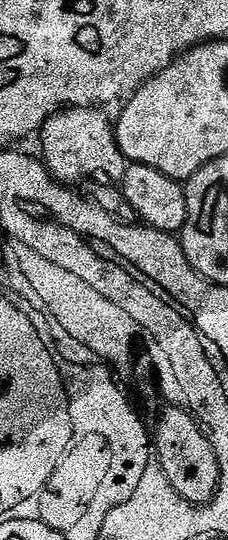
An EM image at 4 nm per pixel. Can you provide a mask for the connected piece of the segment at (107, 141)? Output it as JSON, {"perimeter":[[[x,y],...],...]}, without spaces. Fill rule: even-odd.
{"perimeter":[[[60,108],[37,134],[43,148],[41,160],[61,185],[79,187],[84,183],[122,182],[129,164],[127,156],[115,141],[115,127],[112,118],[107,118],[102,108],[89,109]]]}

